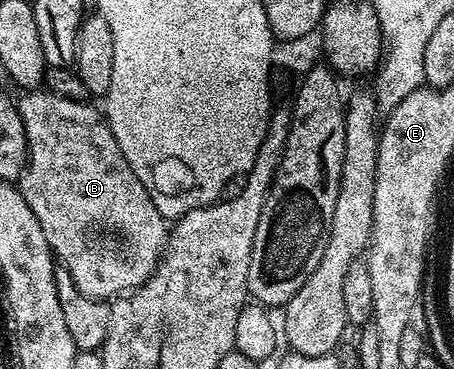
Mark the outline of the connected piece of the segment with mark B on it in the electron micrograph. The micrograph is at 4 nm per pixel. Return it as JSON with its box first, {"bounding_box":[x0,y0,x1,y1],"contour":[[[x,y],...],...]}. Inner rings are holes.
{"bounding_box":[17,90,169,302],"contour":[[[27,90],[20,96],[23,97],[18,97],[17,103],[20,107],[19,113],[23,119],[23,125],[25,126],[27,164],[23,167],[23,173],[18,178],[17,187],[20,194],[25,198],[25,202],[29,202],[29,210],[33,210],[33,218],[37,218],[37,222],[41,222],[41,230],[45,234],[45,242],[49,242],[54,259],[62,267],[69,270],[77,290],[81,290],[81,294],[85,294],[94,300],[111,302],[141,287],[146,282],[147,277],[155,270],[157,257],[160,255],[161,249],[169,236],[169,224],[163,215],[159,213],[157,206],[153,206],[153,198],[149,198],[145,186],[141,186],[141,182],[137,178],[137,174],[133,174],[129,162],[125,162],[125,154],[121,154],[121,146],[117,146],[117,138],[113,138],[111,128],[101,115],[100,109],[98,112],[91,105],[91,102],[61,98],[46,90]]]}

